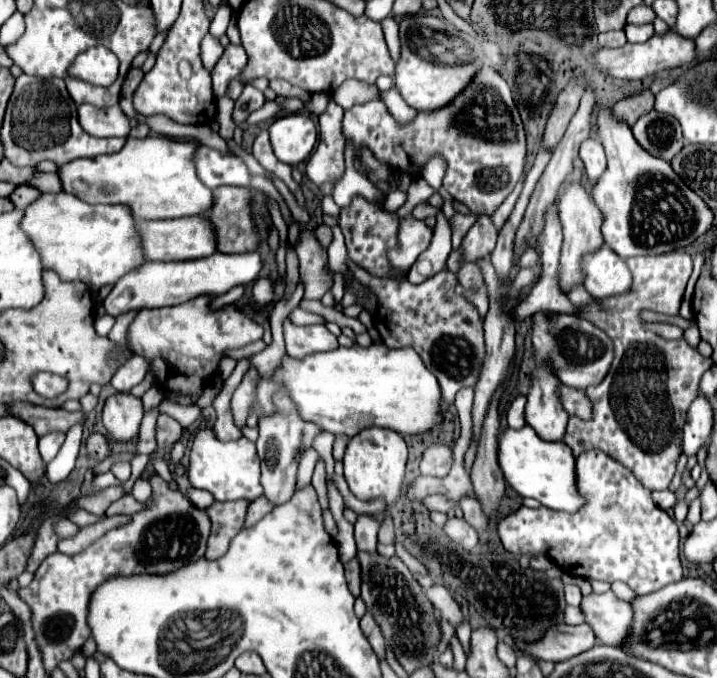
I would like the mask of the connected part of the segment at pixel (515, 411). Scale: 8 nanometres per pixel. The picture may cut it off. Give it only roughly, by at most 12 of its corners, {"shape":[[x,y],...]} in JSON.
{"shape":[[517,397],[507,413],[511,429],[527,425],[523,409],[525,397]]}

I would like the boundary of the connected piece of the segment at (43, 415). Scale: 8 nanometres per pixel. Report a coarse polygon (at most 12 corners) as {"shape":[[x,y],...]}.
{"shape":[[11,405],[13,415],[33,425],[37,435],[67,433],[85,425],[81,411]]}

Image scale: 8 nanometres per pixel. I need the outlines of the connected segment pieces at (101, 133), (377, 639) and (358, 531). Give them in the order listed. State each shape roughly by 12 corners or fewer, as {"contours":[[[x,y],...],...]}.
{"contours":[[[79,105],[79,123],[93,137],[127,137],[119,105]],[[365,613],[361,631],[379,659],[385,659],[385,641],[373,615]],[[359,515],[355,541],[359,551],[375,551],[379,521]]]}

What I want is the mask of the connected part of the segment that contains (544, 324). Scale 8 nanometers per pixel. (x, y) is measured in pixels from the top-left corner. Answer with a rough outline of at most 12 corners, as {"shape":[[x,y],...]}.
{"shape":[[535,315],[537,365],[573,389],[599,385],[613,341],[589,319]]}

